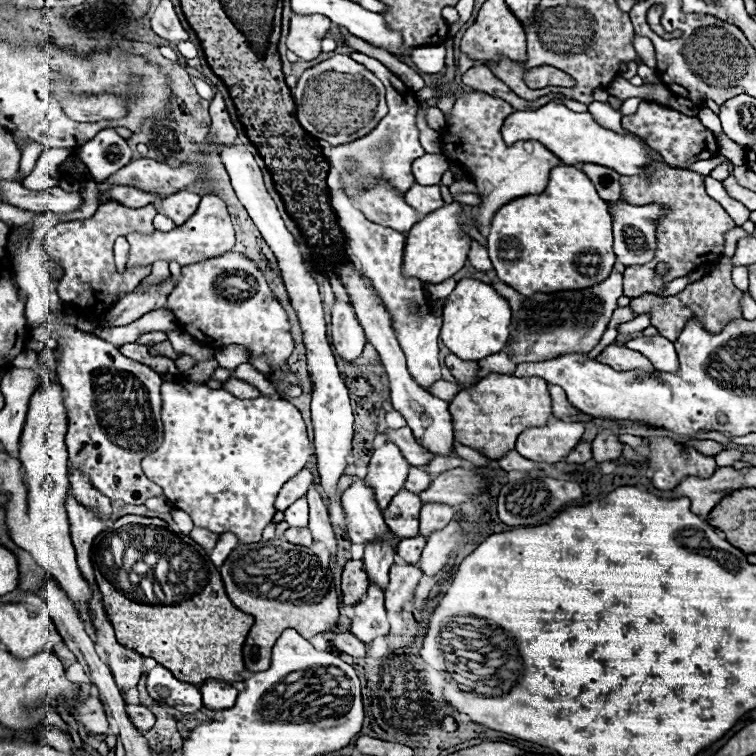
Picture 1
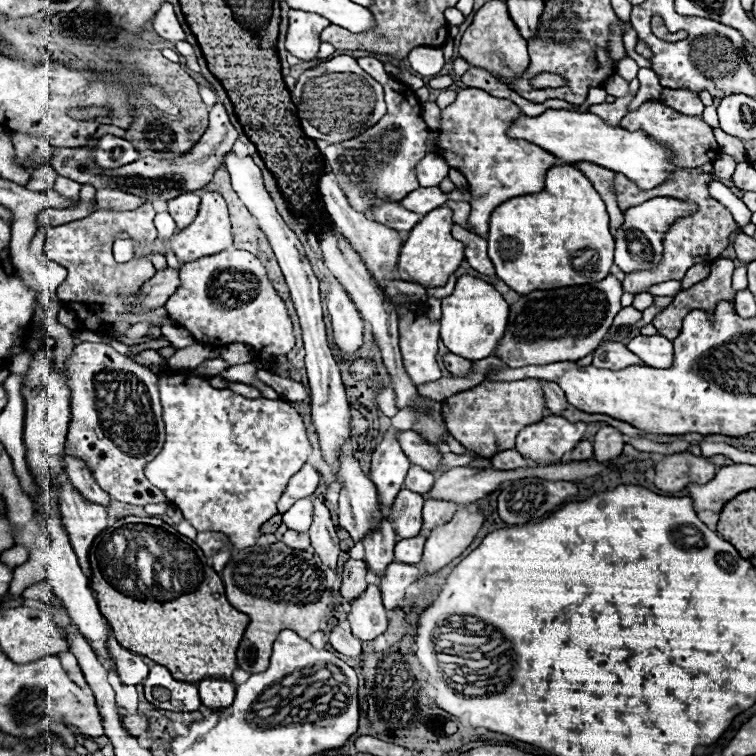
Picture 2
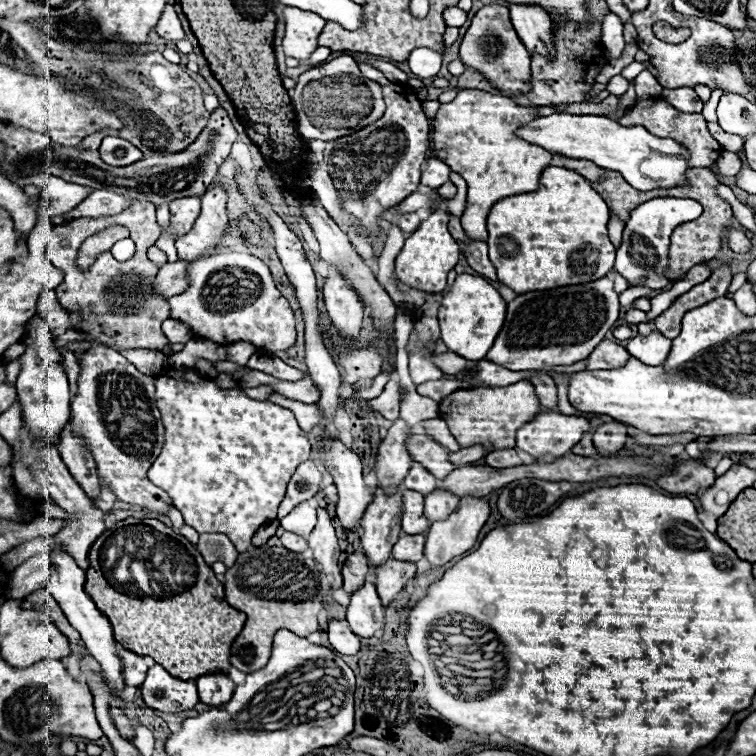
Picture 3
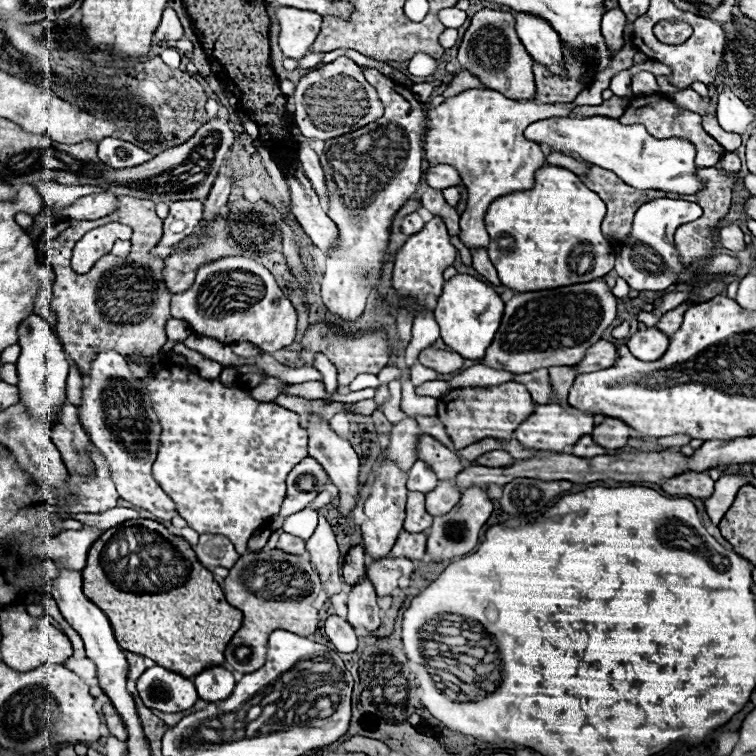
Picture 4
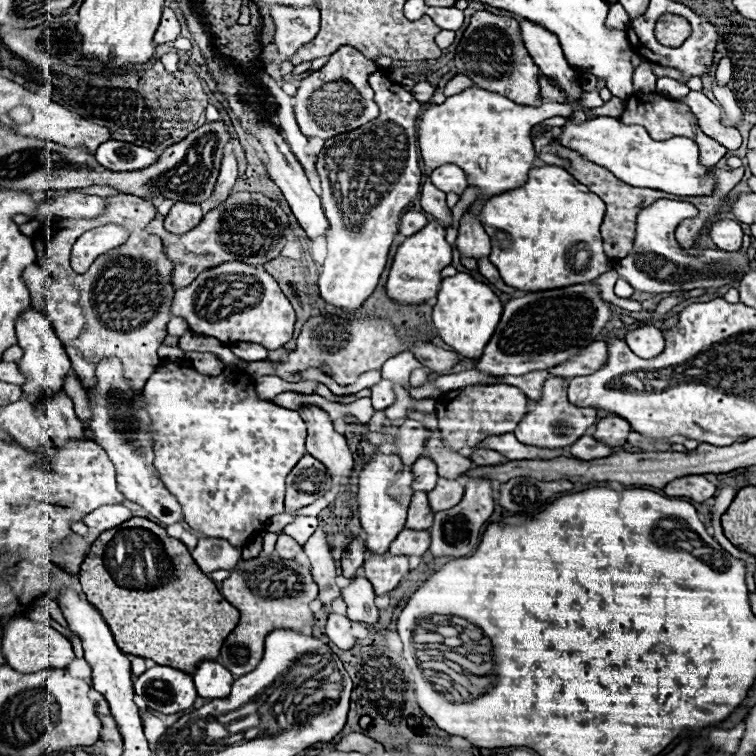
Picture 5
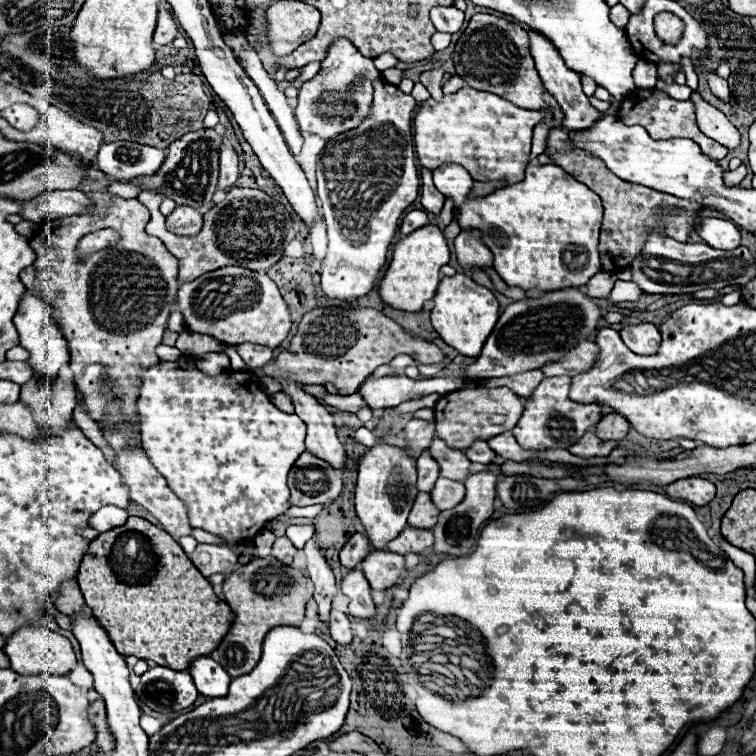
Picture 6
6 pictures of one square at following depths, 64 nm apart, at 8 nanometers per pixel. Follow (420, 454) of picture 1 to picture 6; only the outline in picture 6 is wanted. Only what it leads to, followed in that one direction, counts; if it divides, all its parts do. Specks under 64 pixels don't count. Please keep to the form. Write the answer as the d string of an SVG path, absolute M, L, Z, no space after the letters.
M434 438L430 448L428 448L428 454L432 458L436 458L436 462L440 464L440 474L444 478L452 478L452 480L464 480L468 474L470 474L470 460L466 458L464 452L460 450L452 450L444 444L444 440L440 438Z

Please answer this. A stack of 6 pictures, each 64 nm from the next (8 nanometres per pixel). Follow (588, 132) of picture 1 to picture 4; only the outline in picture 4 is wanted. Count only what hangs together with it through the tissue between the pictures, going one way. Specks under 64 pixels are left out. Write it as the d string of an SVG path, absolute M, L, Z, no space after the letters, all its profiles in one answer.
M608 116L546 118L530 124L524 130L524 136L536 144L546 144L554 150L580 156L590 164L612 170L636 190L664 190L664 192L678 192L678 194L694 194L702 188L700 180L696 178L694 146L682 138L664 138L664 140L652 138L642 124L624 126L618 120Z

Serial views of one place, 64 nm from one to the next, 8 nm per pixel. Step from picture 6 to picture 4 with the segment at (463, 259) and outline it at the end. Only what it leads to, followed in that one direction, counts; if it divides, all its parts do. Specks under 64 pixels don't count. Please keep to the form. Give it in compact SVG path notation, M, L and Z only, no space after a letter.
M626 42L624 48L612 58L610 66L596 74L596 82L584 90L572 104L536 104L510 100L496 90L464 90L458 96L442 102L438 108L428 110L426 116L426 158L430 164L450 164L458 170L464 186L468 188L468 204L460 218L460 240L468 248L488 246L490 238L484 226L488 206L510 192L528 190L534 186L534 174L546 164L546 154L540 146L524 138L524 128L536 120L566 117L574 104L600 104L602 92L608 88L612 76L632 66L636 48Z

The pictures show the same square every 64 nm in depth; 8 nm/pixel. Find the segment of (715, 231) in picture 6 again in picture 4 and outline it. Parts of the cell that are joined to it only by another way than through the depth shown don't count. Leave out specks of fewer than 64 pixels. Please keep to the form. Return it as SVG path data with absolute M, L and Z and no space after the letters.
M730 224L730 226L720 228L718 240L722 242L722 246L724 246L724 248L734 250L734 252L740 252L740 250L744 250L744 248L746 248L746 242L744 242L744 232L742 232L736 224Z

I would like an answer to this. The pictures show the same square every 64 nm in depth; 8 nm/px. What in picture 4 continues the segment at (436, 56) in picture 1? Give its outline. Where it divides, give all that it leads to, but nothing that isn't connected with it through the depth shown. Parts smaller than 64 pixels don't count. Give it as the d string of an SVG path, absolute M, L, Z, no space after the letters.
M414 54L414 58L410 58L410 64L408 64L408 72L412 76L422 76L422 78L428 78L436 72L436 66L438 66L438 60L428 56L428 54Z

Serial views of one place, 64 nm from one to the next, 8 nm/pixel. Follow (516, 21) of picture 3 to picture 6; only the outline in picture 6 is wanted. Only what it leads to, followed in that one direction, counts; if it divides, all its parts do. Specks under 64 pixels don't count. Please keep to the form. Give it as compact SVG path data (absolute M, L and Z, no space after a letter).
M528 28L528 38L530 38L530 52L532 52L532 58L534 58L536 68L540 72L540 78L544 82L544 88L558 100L558 104L564 112L564 128L584 130L584 128L592 126L592 122L596 122L602 116L602 112L598 112L594 106L590 106L588 96L582 92L582 86L580 86L580 74L566 68L560 52L540 32Z

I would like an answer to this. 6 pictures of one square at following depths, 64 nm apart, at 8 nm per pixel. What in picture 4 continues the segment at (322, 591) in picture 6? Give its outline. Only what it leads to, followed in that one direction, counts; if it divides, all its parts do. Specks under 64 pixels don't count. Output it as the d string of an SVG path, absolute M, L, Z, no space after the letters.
M324 516L318 518L318 528L306 540L306 548L310 552L310 560L316 564L316 572L320 574L320 580L328 584L324 586L328 596L338 594L342 590L340 566L338 566L340 550L336 544L336 536L332 532L332 526L326 522Z

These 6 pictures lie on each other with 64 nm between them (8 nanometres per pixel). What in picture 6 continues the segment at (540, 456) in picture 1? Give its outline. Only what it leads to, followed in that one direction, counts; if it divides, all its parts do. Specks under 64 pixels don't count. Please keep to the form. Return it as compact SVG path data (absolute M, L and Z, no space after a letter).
M554 376L544 378L534 396L524 402L524 414L516 428L512 430L520 446L526 450L550 450L550 448L570 448L574 442L582 438L582 434L594 426L602 414L598 404L576 404L568 398L570 378L568 376Z

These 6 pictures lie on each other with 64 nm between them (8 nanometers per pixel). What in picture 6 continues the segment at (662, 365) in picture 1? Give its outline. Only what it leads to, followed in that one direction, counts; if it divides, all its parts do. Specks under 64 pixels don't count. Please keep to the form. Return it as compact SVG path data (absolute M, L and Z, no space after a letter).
M650 322L638 324L638 326L626 326L620 330L620 336L622 336L624 344L640 356L656 354L656 350L660 348L660 342L662 342L658 328Z

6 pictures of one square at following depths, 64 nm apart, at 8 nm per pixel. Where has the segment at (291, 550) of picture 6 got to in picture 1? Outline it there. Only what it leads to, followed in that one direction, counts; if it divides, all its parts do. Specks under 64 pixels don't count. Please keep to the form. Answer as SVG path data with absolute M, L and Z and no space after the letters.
M288 528L284 532L284 540L294 542L298 546L310 546L312 544L312 534L308 528Z

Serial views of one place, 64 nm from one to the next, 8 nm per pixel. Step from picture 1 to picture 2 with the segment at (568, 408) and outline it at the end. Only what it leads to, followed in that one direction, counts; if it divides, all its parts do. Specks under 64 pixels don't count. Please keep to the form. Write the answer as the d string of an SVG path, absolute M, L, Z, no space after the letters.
M544 380L542 382L542 390L544 390L544 398L546 398L550 414L562 414L568 402L566 402L566 396L560 390L560 386L556 382L546 382Z

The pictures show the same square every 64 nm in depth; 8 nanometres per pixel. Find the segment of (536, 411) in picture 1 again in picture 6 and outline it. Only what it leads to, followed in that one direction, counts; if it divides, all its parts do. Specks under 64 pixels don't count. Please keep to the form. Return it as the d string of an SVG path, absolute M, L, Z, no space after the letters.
M464 388L444 394L436 406L436 434L454 450L468 448L474 438L492 438L504 430L512 430L524 412L524 402L510 388Z

